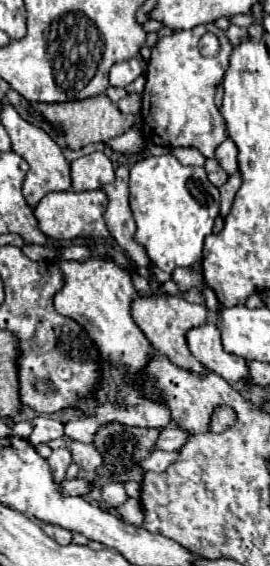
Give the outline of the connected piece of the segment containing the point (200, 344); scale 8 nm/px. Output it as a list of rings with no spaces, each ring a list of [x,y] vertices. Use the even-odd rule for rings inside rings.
[[[215,320],[195,326],[187,332],[187,344],[191,354],[211,372],[219,372],[229,384],[247,378],[247,360],[231,356],[221,348],[221,332]]]

